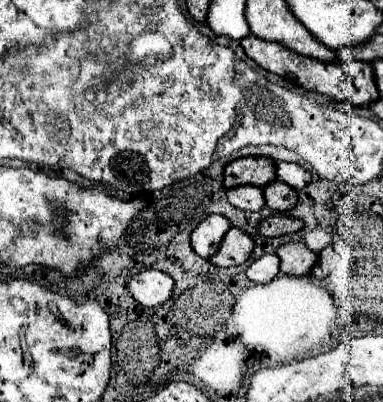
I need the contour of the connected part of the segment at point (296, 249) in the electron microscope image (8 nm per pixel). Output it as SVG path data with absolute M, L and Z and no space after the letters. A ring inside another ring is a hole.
M289 242L277 250L281 258L281 272L293 276L307 276L317 262L317 254L309 250L303 242Z

